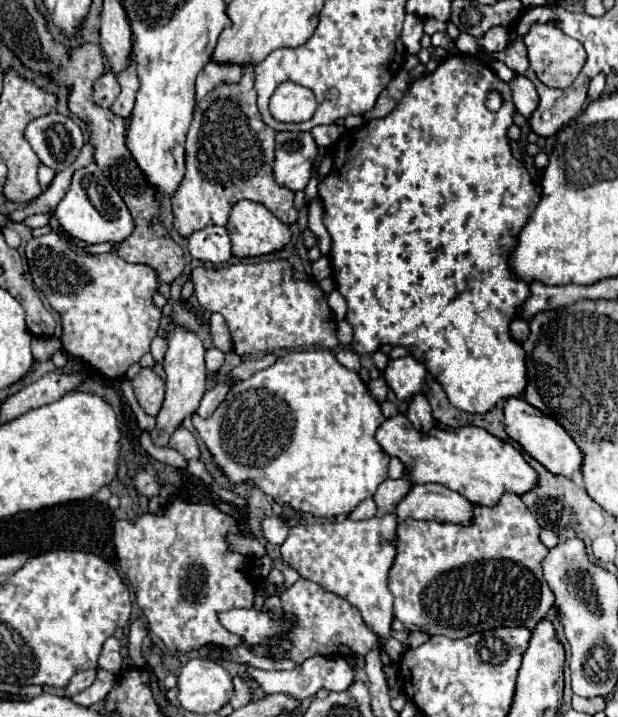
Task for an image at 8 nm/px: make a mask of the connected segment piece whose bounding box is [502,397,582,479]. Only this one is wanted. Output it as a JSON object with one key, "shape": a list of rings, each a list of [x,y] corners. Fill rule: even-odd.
{"shape":[[[512,397],[504,401],[504,429],[516,443],[522,445],[522,449],[534,457],[540,465],[544,465],[552,475],[564,475],[572,479],[574,473],[582,469],[582,449],[574,443],[574,439],[564,431],[564,427],[554,421],[552,417],[544,415],[530,403],[526,403],[522,397]]]}

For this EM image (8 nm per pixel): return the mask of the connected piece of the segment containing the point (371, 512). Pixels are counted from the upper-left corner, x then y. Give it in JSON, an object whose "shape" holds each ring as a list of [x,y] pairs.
{"shape":[[[366,499],[348,517],[354,521],[362,521],[362,519],[372,519],[374,515],[376,515],[376,503],[372,499]]]}

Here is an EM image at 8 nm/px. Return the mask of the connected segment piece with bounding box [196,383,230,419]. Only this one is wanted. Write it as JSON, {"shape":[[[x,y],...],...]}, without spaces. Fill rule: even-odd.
{"shape":[[[216,383],[210,391],[204,393],[204,397],[202,397],[200,407],[196,409],[196,413],[198,413],[202,419],[208,419],[208,417],[216,411],[218,403],[224,399],[224,395],[228,393],[228,389],[230,389],[230,385],[226,385],[226,383]]]}

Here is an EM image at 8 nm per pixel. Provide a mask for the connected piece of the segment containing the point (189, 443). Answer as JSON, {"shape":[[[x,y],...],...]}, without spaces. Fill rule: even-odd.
{"shape":[[[178,427],[178,429],[170,435],[168,447],[170,447],[170,449],[176,449],[184,459],[198,459],[198,457],[200,457],[196,439],[194,439],[192,433],[190,433],[188,429],[184,429],[184,427]]]}

